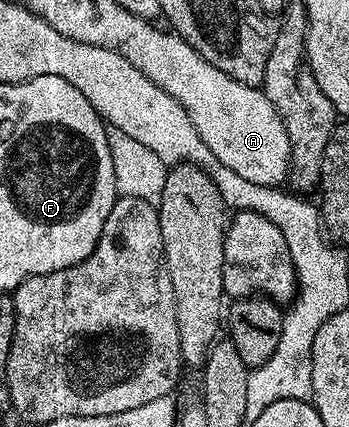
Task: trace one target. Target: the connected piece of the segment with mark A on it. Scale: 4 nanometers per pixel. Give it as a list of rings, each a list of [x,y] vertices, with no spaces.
[[[136,17],[117,53],[179,102],[199,131],[199,139],[211,147],[211,155],[223,167],[231,167],[251,183],[280,186],[289,176],[289,140],[271,99],[258,86],[244,85],[219,67],[211,67],[176,33],[164,33],[155,26],[153,21]]]

